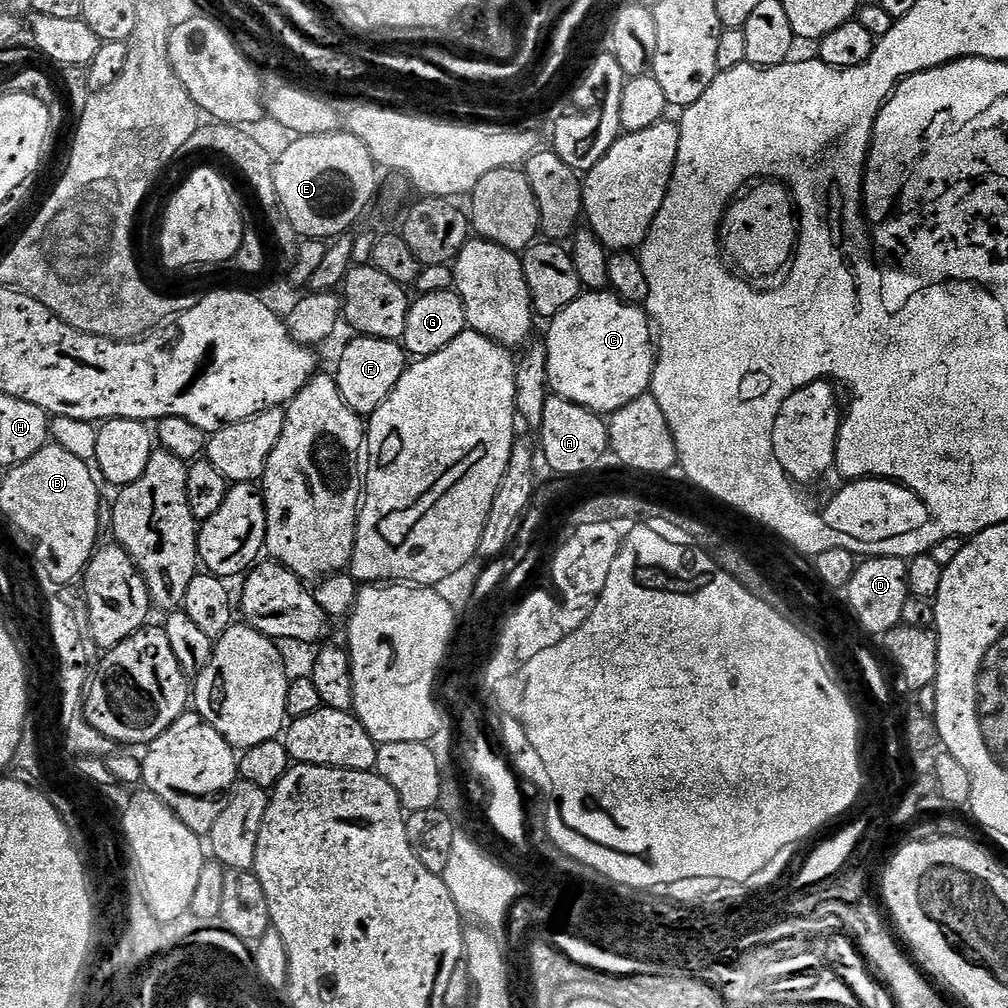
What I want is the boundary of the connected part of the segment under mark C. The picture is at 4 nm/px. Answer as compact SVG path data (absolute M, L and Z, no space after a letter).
M584 290L577 300L566 306L566 310L551 317L549 324L552 325L548 328L548 341L543 341L542 347L546 350L547 387L555 395L591 412L611 414L651 389L652 371L656 365L654 328L641 305L621 300L611 290Z

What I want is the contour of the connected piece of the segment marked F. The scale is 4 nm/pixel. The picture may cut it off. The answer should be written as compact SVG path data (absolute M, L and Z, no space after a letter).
M357 335L340 352L340 361L336 364L334 375L336 385L350 410L354 410L367 418L386 402L386 398L394 390L398 378L404 373L410 357L404 351L404 345L399 340L383 340Z

